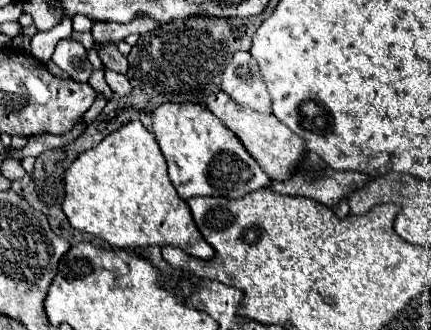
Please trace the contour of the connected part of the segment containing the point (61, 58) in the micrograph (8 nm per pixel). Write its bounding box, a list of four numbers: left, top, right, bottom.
[52,39,92,83]

